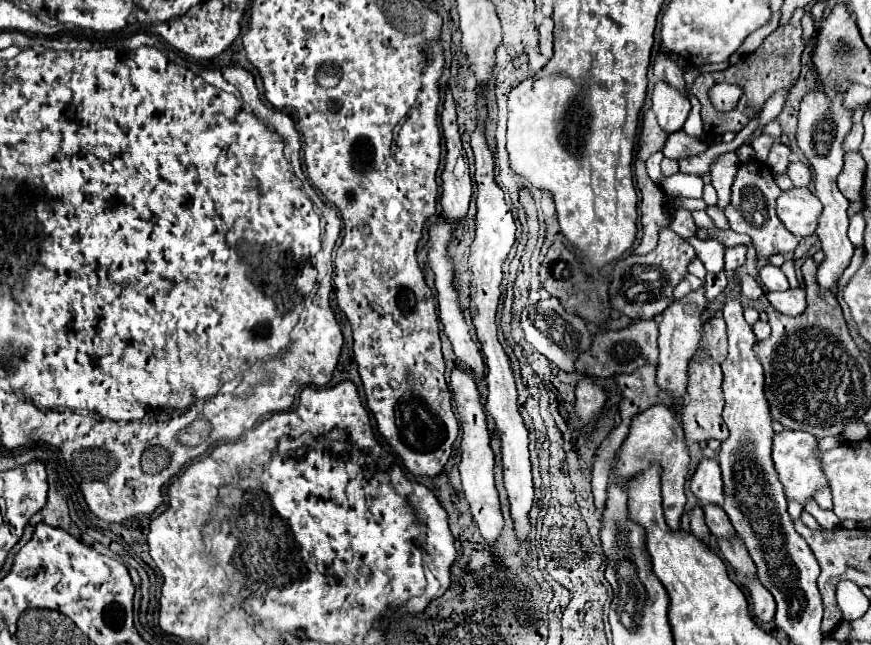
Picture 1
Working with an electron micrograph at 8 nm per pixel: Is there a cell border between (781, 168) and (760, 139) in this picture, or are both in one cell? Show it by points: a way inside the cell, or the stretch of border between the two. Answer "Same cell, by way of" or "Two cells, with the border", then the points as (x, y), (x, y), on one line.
Two cells, with the border (766, 163), (770, 149), (776, 141)

